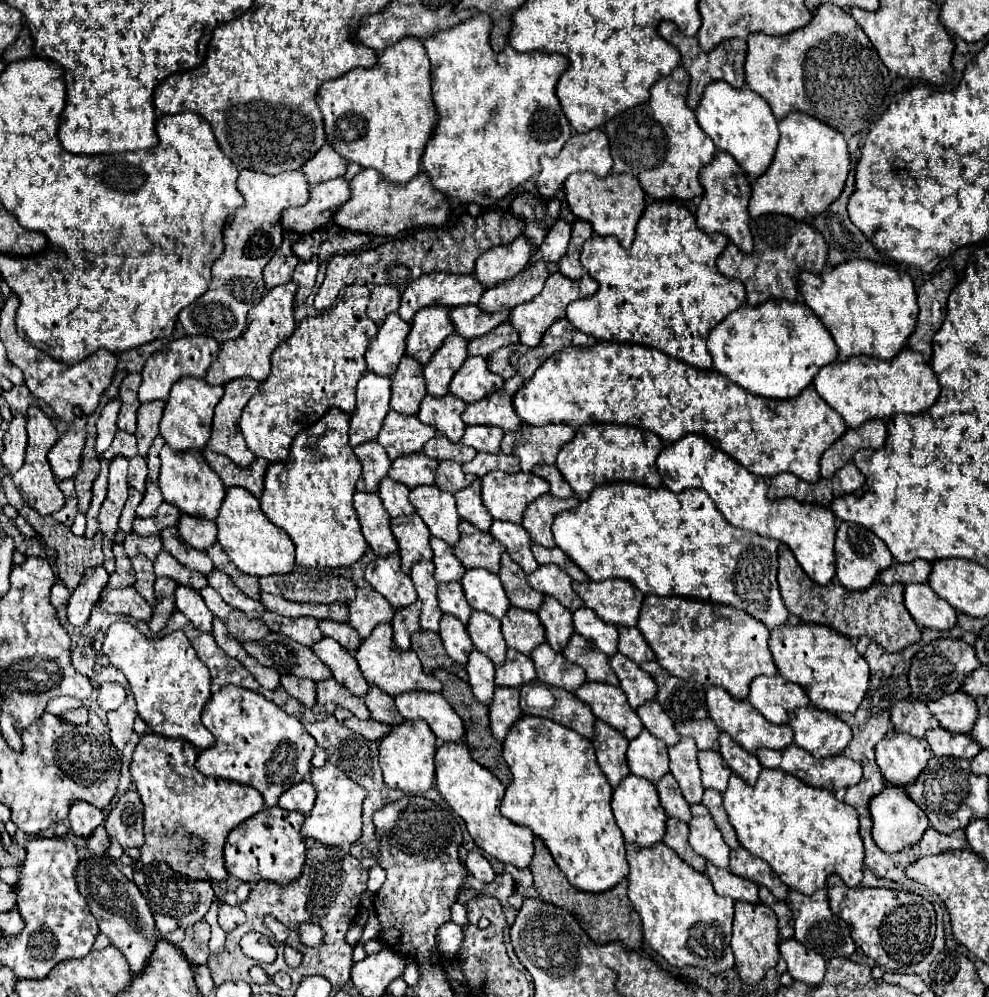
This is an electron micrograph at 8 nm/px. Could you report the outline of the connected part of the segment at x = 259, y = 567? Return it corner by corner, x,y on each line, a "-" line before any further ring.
227,488
221,512
215,520
219,534
217,542
223,546
227,556
235,562
235,566
251,576
271,576
271,574
287,574
295,566
295,546
289,540
287,532
281,532
275,524
263,516
259,508
259,500
251,496
251,492
243,488

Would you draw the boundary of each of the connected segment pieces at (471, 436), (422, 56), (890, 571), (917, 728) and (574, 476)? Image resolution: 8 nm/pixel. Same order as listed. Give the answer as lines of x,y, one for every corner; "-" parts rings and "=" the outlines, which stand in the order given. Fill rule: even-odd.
467,426
463,434
463,444
475,448
477,452
499,452
503,430
499,426
=
403,38
397,44
387,46
375,66
355,68
343,78
323,82
317,92
317,104
325,122
327,144
335,148
347,162
357,162
363,168
373,168
391,184
407,184
421,164
421,154
437,122
437,112
433,108
431,86
429,86
429,58
421,40
=
895,560
887,570
883,570
879,574
879,582
885,582
885,584
927,582
929,572
931,572
931,562
927,562
927,560
915,560
915,562
907,562
907,564
901,564
=
915,698
899,700
891,708
891,722
897,728
897,732
911,734
915,738
923,738
929,728
937,728
937,718
929,712
927,704
=
593,422
579,426
575,438
559,450
557,468
581,500
585,500
595,486
605,482
637,482
643,486
659,488
661,476
657,472
655,458
661,448
663,440
649,430
627,424

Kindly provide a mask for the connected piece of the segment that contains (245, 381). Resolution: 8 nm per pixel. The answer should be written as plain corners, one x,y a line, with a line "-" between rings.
237,378
223,388
225,394
215,408
213,432
207,442
207,448
217,454
229,456
239,468
247,468
255,460
255,454
247,448
239,432
239,418
245,404
255,396
259,382
251,378

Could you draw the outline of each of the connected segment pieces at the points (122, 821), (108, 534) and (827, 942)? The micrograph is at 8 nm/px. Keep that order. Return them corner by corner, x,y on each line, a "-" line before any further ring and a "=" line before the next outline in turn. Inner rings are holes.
135,788
127,790
111,808
105,828
123,850
143,846
143,804
=
117,456
109,464
109,490
107,498
99,510
99,528
103,532
103,554
105,554
105,570
113,572
115,570
115,558
113,558
113,538
117,532
117,520
121,516
121,510
125,506
129,492
127,484
127,460
123,456
=
791,890
785,904
793,912
793,918
795,918
795,940
801,942
805,948
821,954
825,960
835,958
835,956
845,956
847,958
847,956
855,954
855,944
851,940
849,926
843,920
839,920
839,916
835,916
831,912
825,890
817,890
811,896
805,896
801,892

